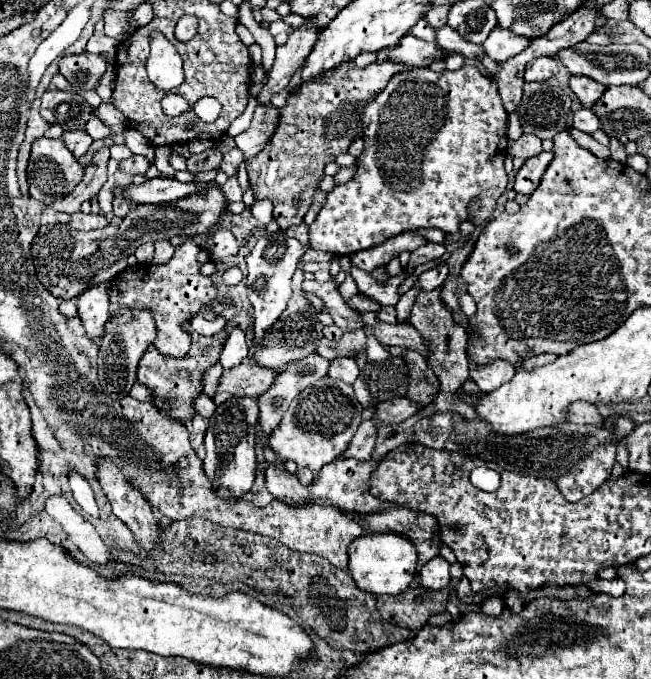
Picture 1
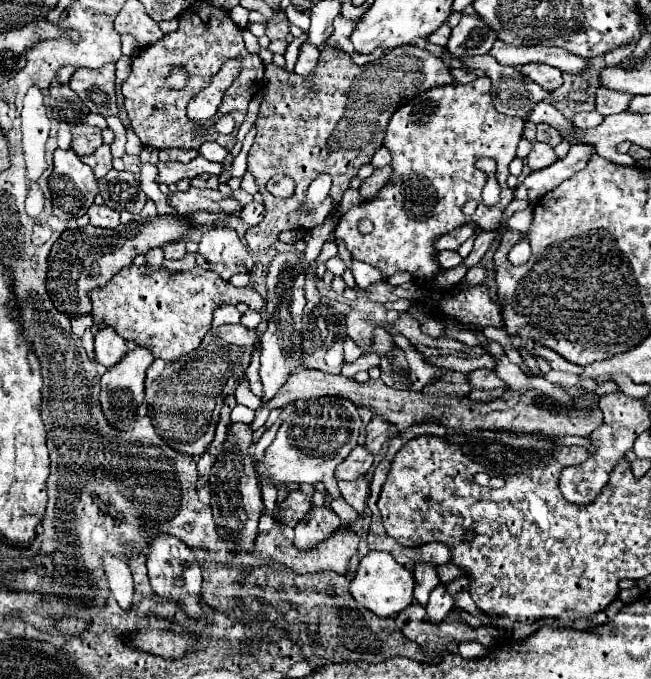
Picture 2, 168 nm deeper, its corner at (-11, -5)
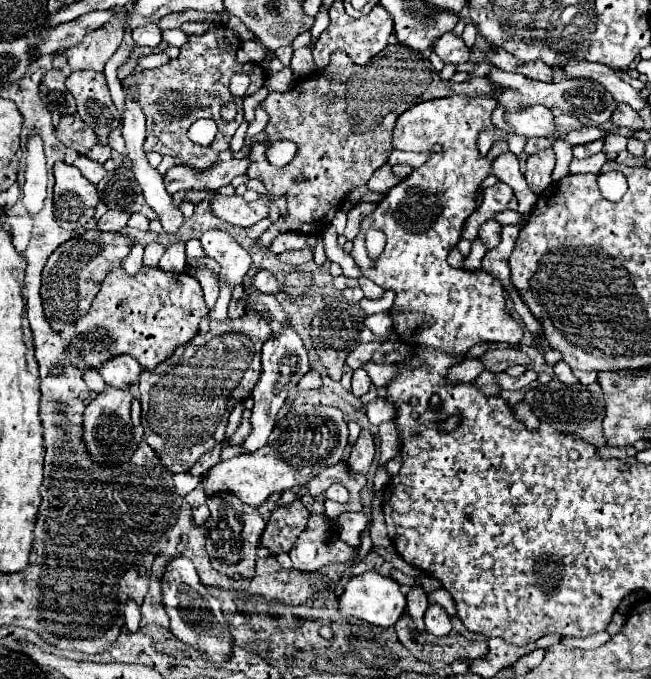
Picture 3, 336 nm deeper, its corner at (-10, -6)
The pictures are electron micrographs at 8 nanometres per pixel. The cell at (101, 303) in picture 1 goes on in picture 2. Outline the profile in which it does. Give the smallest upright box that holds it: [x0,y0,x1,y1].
[94,326,128,368]

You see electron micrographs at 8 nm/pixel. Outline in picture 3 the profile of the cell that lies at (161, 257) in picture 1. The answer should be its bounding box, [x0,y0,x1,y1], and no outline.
[159,241,187,273]

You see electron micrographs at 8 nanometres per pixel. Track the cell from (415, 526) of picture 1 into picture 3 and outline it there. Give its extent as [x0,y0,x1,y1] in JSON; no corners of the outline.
[407,585,429,635]

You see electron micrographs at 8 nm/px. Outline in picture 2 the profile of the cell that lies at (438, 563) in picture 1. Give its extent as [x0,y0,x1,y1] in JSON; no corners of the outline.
[426,584,454,624]

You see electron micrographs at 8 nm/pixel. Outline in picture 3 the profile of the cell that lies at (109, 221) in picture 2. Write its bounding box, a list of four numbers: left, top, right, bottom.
[97,211,131,233]

